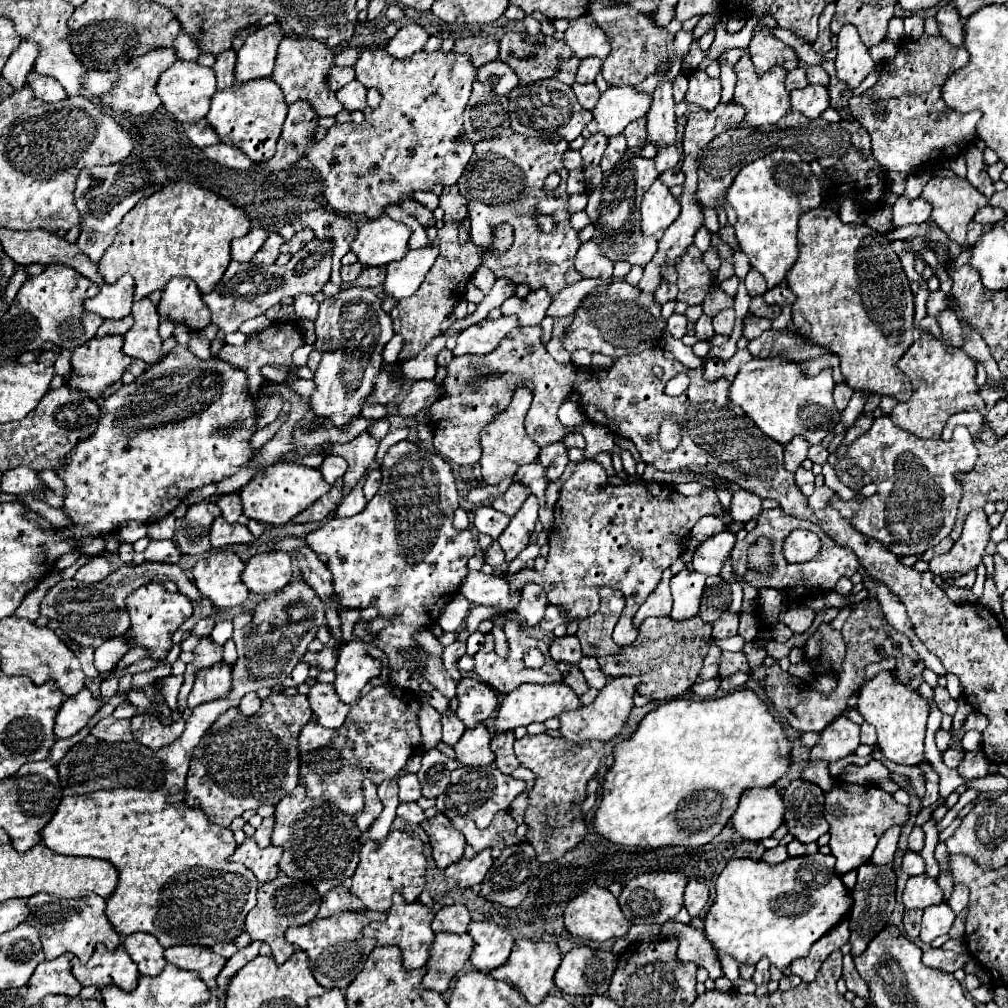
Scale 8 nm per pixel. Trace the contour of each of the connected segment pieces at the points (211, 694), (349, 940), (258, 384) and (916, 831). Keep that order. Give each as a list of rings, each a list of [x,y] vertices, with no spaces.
[[[214,663],[214,667],[206,667],[196,675],[194,687],[188,695],[188,709],[198,707],[200,703],[208,703],[212,699],[224,699],[232,691],[232,665]]]
[[[342,911],[342,913],[336,913],[336,915],[326,917],[326,919],[314,919],[308,925],[288,927],[286,939],[292,945],[296,945],[296,947],[300,947],[302,951],[308,953],[314,979],[322,987],[326,987],[326,989],[340,987],[344,991],[350,985],[350,981],[360,973],[366,957],[374,949],[374,947],[362,947],[362,933],[360,931],[370,921],[372,921],[372,911],[362,911],[362,913]]]
[[[274,321],[268,329],[248,335],[248,341],[240,347],[224,345],[216,357],[220,357],[226,363],[232,363],[232,367],[238,367],[238,369],[246,371],[246,375],[248,375],[248,393],[250,393],[250,397],[258,397],[260,391],[262,391],[262,385],[266,381],[266,377],[260,375],[260,367],[264,367],[264,365],[272,365],[272,367],[286,365],[286,367],[290,367],[292,365],[292,353],[302,345],[304,345],[304,337],[302,337],[302,333],[296,325]]]
[[[914,827],[912,833],[910,833],[910,837],[908,837],[908,849],[920,853],[922,847],[924,847],[924,833],[922,833],[920,827]]]

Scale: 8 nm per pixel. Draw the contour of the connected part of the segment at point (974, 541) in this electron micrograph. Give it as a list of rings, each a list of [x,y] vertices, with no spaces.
[[[976,509],[968,513],[962,535],[954,541],[948,553],[934,557],[930,561],[930,571],[934,575],[942,575],[946,571],[958,571],[964,575],[972,571],[982,561],[986,543],[990,541],[990,531],[992,527],[988,525],[988,517],[984,509]]]

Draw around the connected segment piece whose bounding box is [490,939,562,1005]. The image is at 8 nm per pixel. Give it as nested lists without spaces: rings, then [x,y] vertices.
[[[518,939],[514,943],[514,949],[512,949],[506,965],[490,971],[490,975],[494,979],[506,981],[508,985],[516,987],[530,1005],[538,1005],[544,1001],[544,997],[548,997],[550,989],[554,987],[554,975],[560,965],[560,959],[562,959],[562,953],[554,943],[542,943],[542,941],[536,943],[536,941],[528,941],[528,939]]]

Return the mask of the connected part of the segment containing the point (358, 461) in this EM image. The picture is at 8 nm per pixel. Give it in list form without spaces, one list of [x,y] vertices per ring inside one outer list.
[[[364,431],[350,443],[326,447],[328,455],[330,453],[340,455],[348,461],[348,471],[346,471],[346,479],[344,479],[344,493],[350,493],[350,489],[360,481],[360,477],[364,475],[368,465],[374,461],[376,451],[378,451],[378,443],[380,441],[372,433]]]

